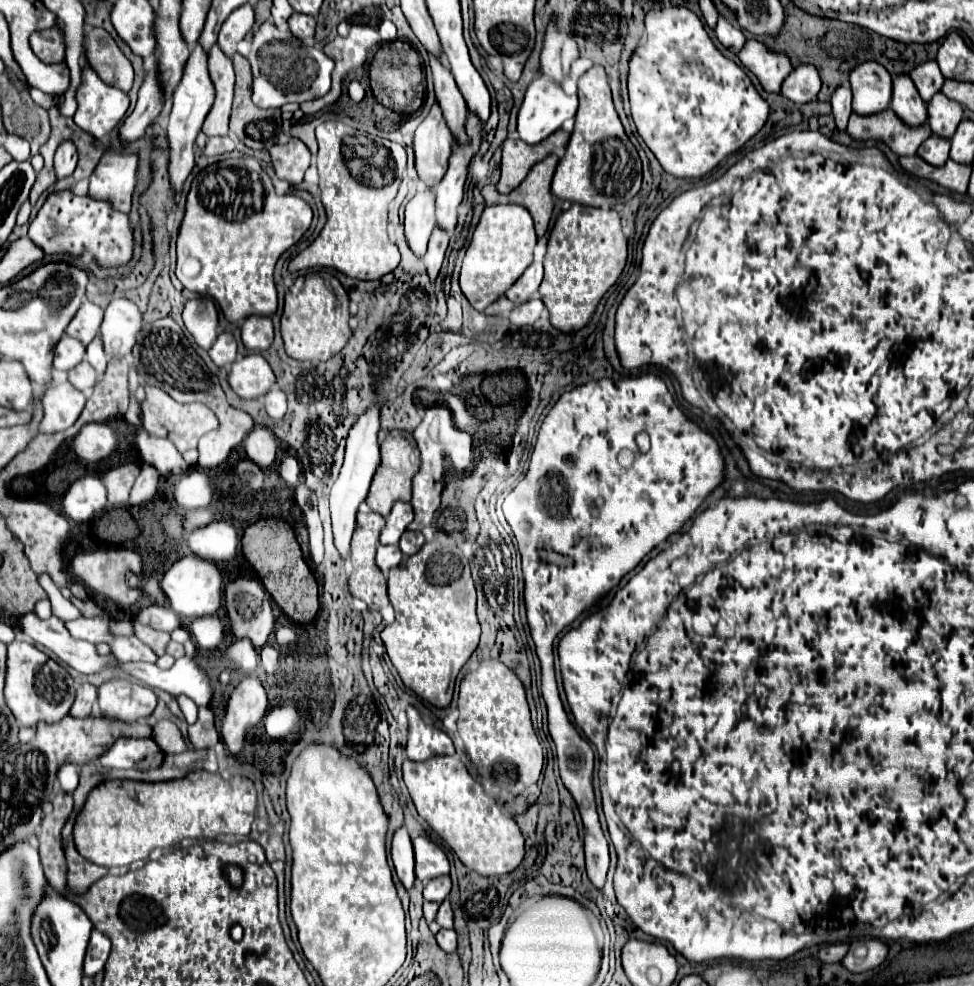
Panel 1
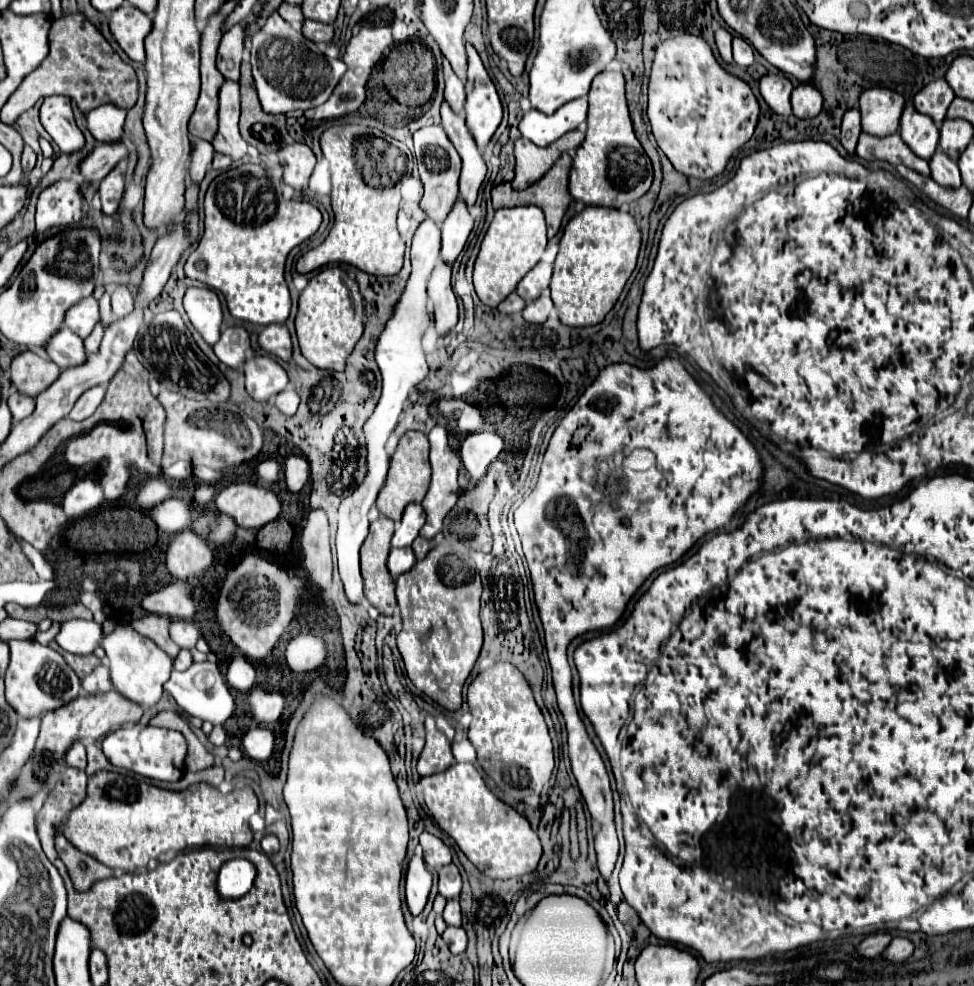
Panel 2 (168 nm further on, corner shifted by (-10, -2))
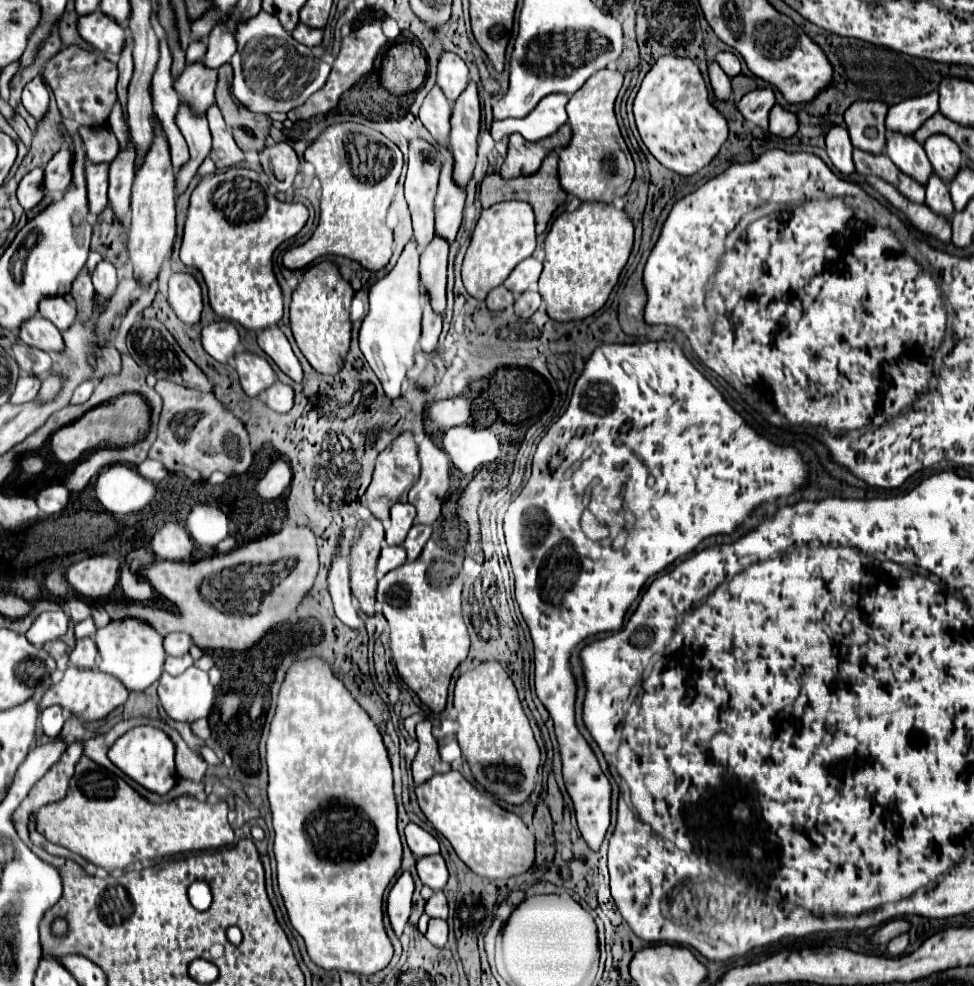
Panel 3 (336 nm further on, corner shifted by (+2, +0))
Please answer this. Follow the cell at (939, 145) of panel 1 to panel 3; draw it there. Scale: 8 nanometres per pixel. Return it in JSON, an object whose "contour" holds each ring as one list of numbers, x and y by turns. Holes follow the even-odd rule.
{"contour":[[932,175,926,185,926,205,932,209,932,213,944,219,952,219,954,215,954,205,950,199,948,185,944,185,944,181,940,181,940,177,936,175]]}

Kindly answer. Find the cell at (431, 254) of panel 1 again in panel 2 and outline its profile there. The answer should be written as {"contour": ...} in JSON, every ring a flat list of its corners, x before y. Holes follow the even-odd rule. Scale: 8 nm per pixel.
{"contour":[[440,259,428,281,428,297,436,317,436,331,440,335,448,333,458,321,458,303,450,287,450,273,452,273,450,263]]}

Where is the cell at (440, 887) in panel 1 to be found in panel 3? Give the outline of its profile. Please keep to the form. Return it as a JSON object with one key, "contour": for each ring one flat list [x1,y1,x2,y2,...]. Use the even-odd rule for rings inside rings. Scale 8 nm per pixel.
{"contour":[[428,855,416,861,416,873,424,885,432,891,442,891,448,881,448,869,442,855]]}

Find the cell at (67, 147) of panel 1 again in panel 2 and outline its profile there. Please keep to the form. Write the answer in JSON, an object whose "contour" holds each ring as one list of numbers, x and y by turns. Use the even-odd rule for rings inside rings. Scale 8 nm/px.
{"contour":[[62,95,46,97,40,109,40,121,64,155,72,155,84,149,86,139,74,121,68,97]]}

